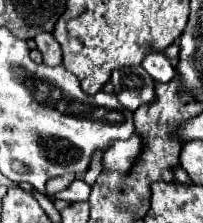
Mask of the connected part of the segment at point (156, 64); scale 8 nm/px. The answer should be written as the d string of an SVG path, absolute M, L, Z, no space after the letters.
M156 50L148 52L146 58L142 60L142 66L158 82L170 82L174 78L174 68L164 52L156 52Z

